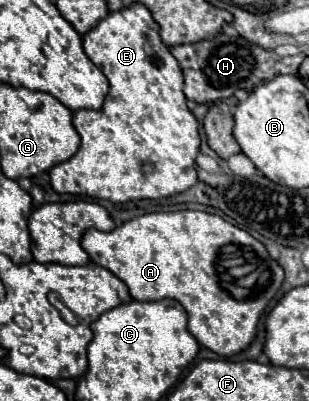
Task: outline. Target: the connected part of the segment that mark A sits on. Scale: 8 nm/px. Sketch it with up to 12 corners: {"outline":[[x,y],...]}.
{"outline":[[198,210],[82,248],[134,300],[178,300],[218,356],[254,342],[284,282],[262,242]]}

